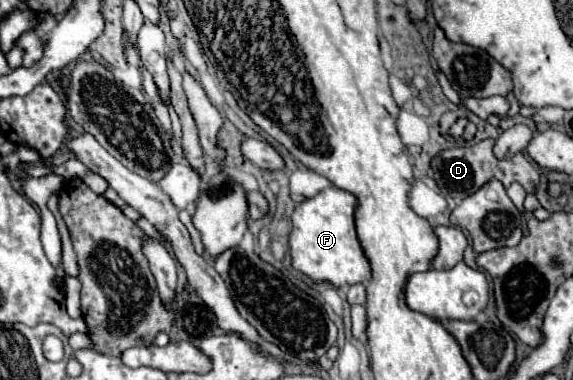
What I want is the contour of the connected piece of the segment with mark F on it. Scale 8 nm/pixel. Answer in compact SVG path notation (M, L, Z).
M324 188L298 204L292 214L290 232L290 258L294 270L306 274L314 282L330 282L336 288L368 282L370 264L356 238L354 210L356 196L340 188Z

